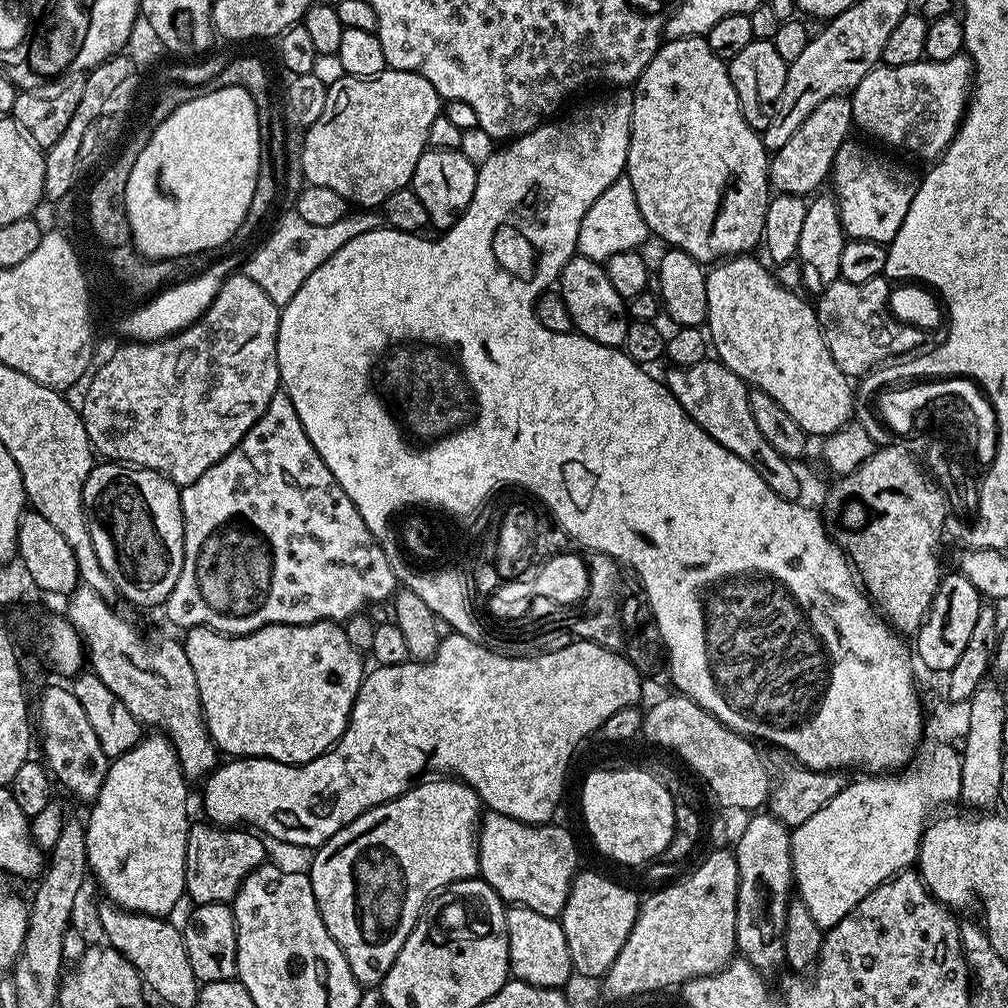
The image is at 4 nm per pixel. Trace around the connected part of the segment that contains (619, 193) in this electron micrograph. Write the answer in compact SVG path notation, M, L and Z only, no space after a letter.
M627 175L617 178L586 210L586 218L582 218L582 226L578 230L577 253L591 260L601 262L609 260L614 254L622 254L639 249L650 233L642 218L642 210L638 210L638 198L634 198L634 186L630 186Z

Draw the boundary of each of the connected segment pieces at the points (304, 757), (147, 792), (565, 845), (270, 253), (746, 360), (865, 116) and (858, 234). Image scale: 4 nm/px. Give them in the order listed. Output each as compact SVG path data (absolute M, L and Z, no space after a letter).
M319 620L313 624L271 624L265 628L254 630L249 636L225 636L212 628L190 628L183 633L182 643L186 650L186 658L190 658L190 666L194 666L194 678L198 678L198 694L204 711L204 721L212 741L221 753L229 752L232 758L261 756L267 760L277 760L283 764L305 764L327 752L339 740L346 730L348 719L352 713L354 702L358 698L358 690L366 675L365 657L350 646L350 638L346 638L343 627L331 620Z
M148 734L126 754L109 763L106 782L98 790L91 805L92 813L86 819L84 837L91 875L96 876L107 899L128 912L141 912L147 916L167 917L176 903L185 899L184 859L188 845L188 787L189 781L180 769L180 760L174 746L163 734Z
M485 811L478 825L476 849L480 855L479 879L484 879L491 891L499 894L501 900L512 906L538 910L543 916L559 917L566 906L566 898L576 879L576 840L557 822L527 824L518 822L506 814Z
M288 210L281 218L280 225L269 234L268 241L252 257L247 257L242 268L243 275L258 282L258 286L262 286L265 294L276 304L286 305L290 298L294 298L294 294L298 294L298 290L302 290L306 278L310 278L310 274L314 274L322 262L338 254L338 250L342 250L350 238L358 238L358 234L366 234L381 227L381 224L381 213L376 210L349 211L348 215L338 218L338 222L330 226L314 226L298 218L294 210Z
M745 254L742 256L729 256L719 262L713 263L711 267L707 269L706 272L706 306L708 307L708 318L706 321L706 335L710 341L710 348L711 351L714 353L715 359L719 360L720 363L724 364L733 372L734 374L738 374L738 378L742 378L745 382L745 384L751 386L755 391L758 392L765 392L766 394L770 394L770 398L774 398L774 402L778 402L778 406L782 406L782 410L786 410L786 414L790 414L790 418L794 418L794 422L798 422L798 426L801 428L802 431L804 431L805 434L807 434L809 437L812 438L823 438L825 436L829 436L830 434L834 434L836 431L839 430L839 428L843 428L845 424L849 423L853 419L852 416L852 392L854 396L854 388L852 385L852 388L850 385L850 377L844 373L844 371L841 370L841 368L838 366L838 362L834 362L834 358L830 354L830 350L826 346L826 342L824 341L824 331L820 329L820 323L818 322L818 318L816 317L816 309L813 307L811 303L807 304L806 301L803 300L805 297L803 295L798 295L793 289L791 288L783 288L776 280L775 275L771 271L764 269L762 265L759 264L758 261L755 260L755 255L752 254Z
M966 54L955 56L946 62L934 62L925 58L910 66L877 66L850 93L852 118L857 129L869 132L874 139L881 140L892 148L901 148L920 160L935 162L948 149L960 129L960 123L964 121L964 111L968 109L973 83L972 59Z
M845 142L840 147L830 173L840 226L848 240L869 240L887 246L894 234L898 234L902 218L906 218L906 210L910 210L910 202L914 202L918 176L910 169L852 143Z

